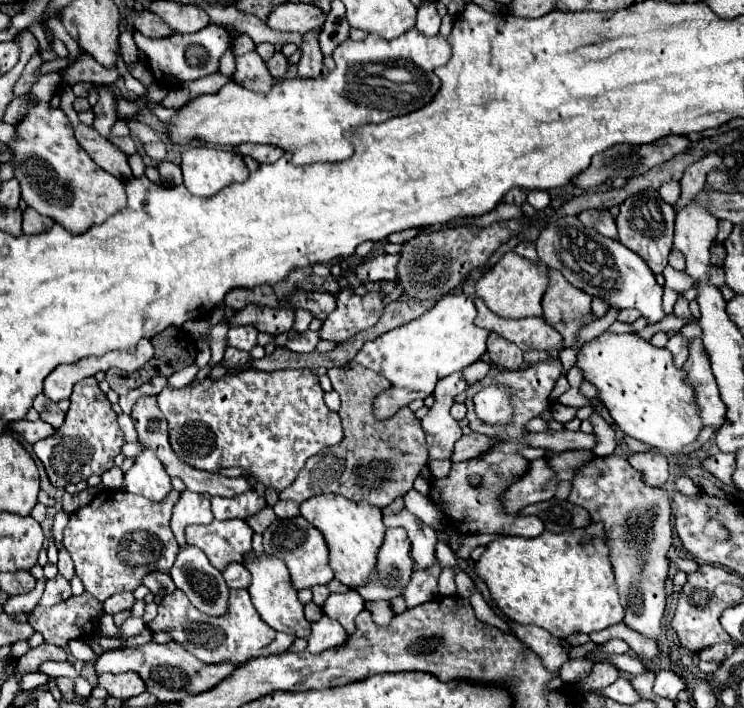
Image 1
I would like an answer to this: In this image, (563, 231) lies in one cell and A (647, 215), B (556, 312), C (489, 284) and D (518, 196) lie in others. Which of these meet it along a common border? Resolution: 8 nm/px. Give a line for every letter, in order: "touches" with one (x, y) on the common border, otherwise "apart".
A: touches (636, 254)
B: touches (570, 282)
C: touches (544, 263)
D: apart

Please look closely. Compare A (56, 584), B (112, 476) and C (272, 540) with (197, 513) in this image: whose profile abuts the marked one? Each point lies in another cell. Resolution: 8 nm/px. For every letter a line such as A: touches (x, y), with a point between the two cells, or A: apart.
A: apart
B: apart
C: apart

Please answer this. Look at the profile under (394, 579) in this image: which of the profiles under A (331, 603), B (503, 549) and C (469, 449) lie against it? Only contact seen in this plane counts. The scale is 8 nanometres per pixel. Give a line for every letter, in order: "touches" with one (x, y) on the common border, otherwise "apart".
A: touches (359, 594)
B: apart
C: apart

